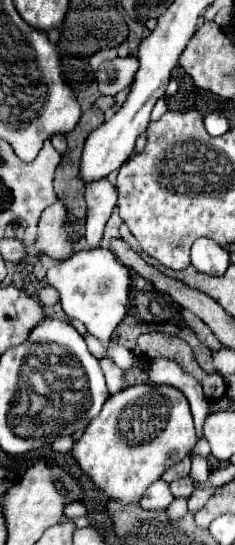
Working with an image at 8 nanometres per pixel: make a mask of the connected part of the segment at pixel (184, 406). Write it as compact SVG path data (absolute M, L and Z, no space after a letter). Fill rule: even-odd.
M135 384L125 388L119 394L113 394L103 410L93 422L89 422L85 434L73 446L73 456L79 462L81 470L93 480L95 488L99 488L109 498L115 498L123 504L133 504L141 500L141 494L147 486L161 478L161 474L175 462L183 460L195 446L195 428L189 410L189 402L181 390L169 384Z

